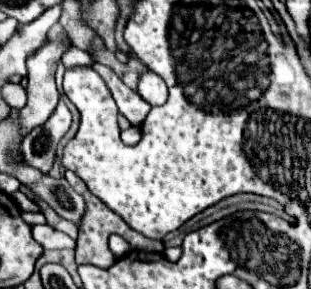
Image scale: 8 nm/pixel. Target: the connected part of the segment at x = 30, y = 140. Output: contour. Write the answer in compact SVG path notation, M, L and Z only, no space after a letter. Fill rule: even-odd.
M60 96L60 102L50 120L46 120L42 126L36 126L30 134L24 136L22 140L24 160L42 172L48 172L54 162L56 146L62 140L62 136L68 132L70 122L72 114L64 102L64 96Z

